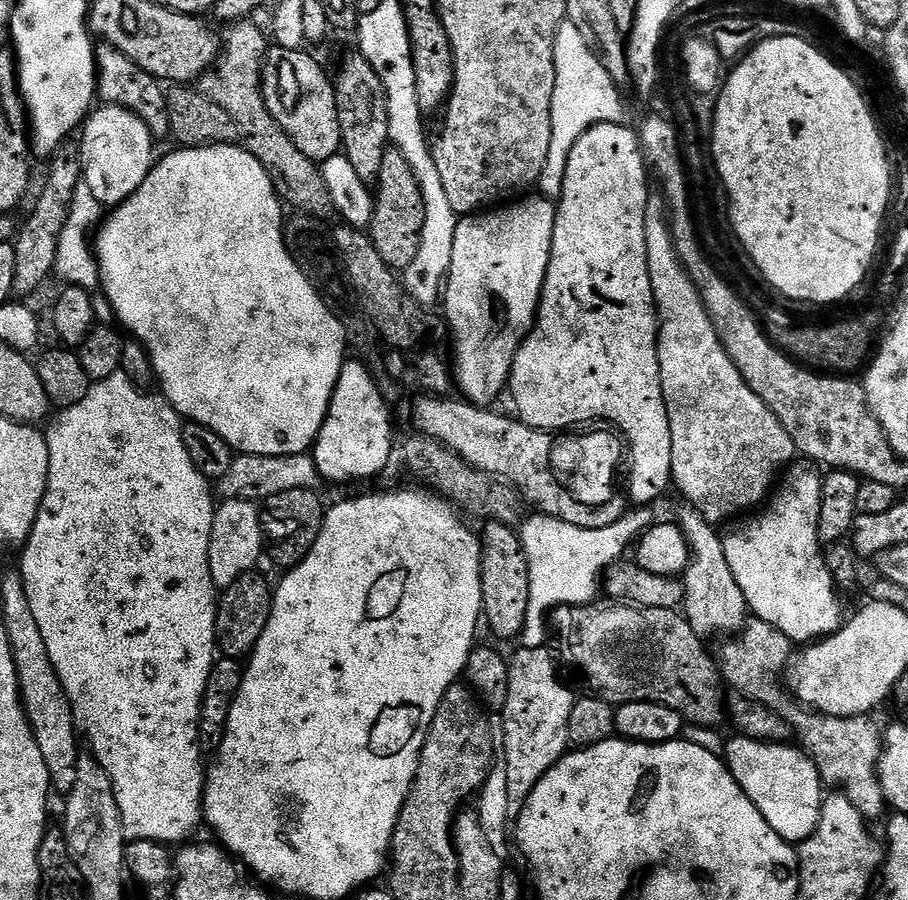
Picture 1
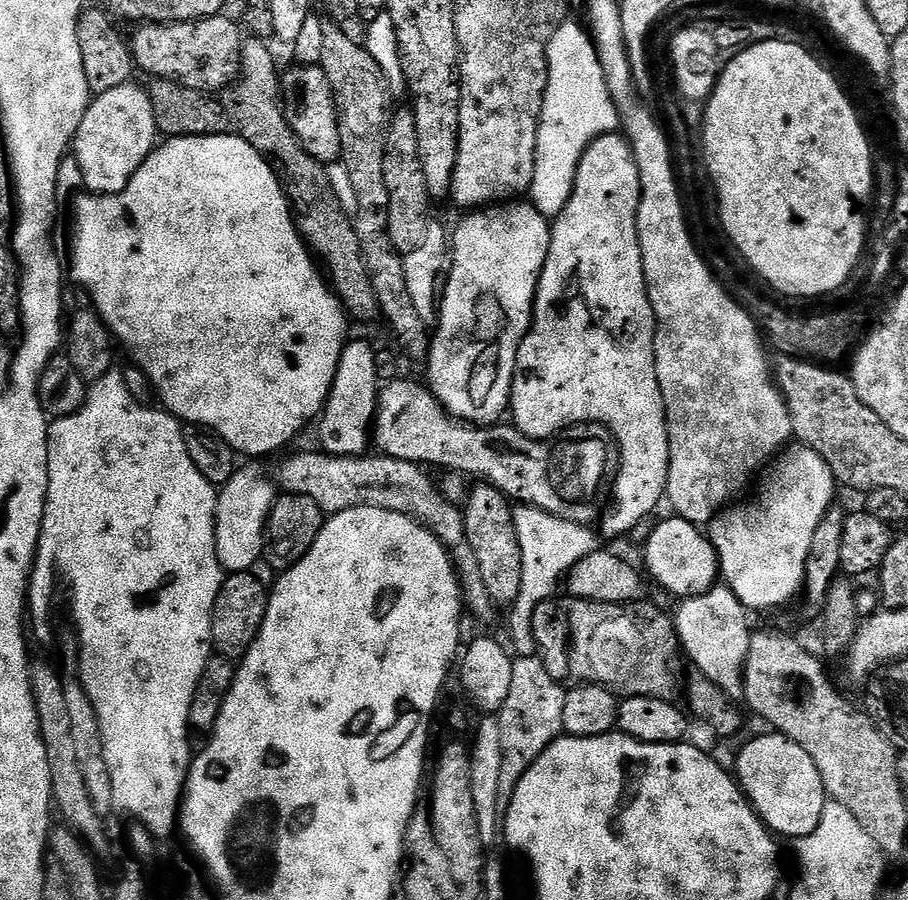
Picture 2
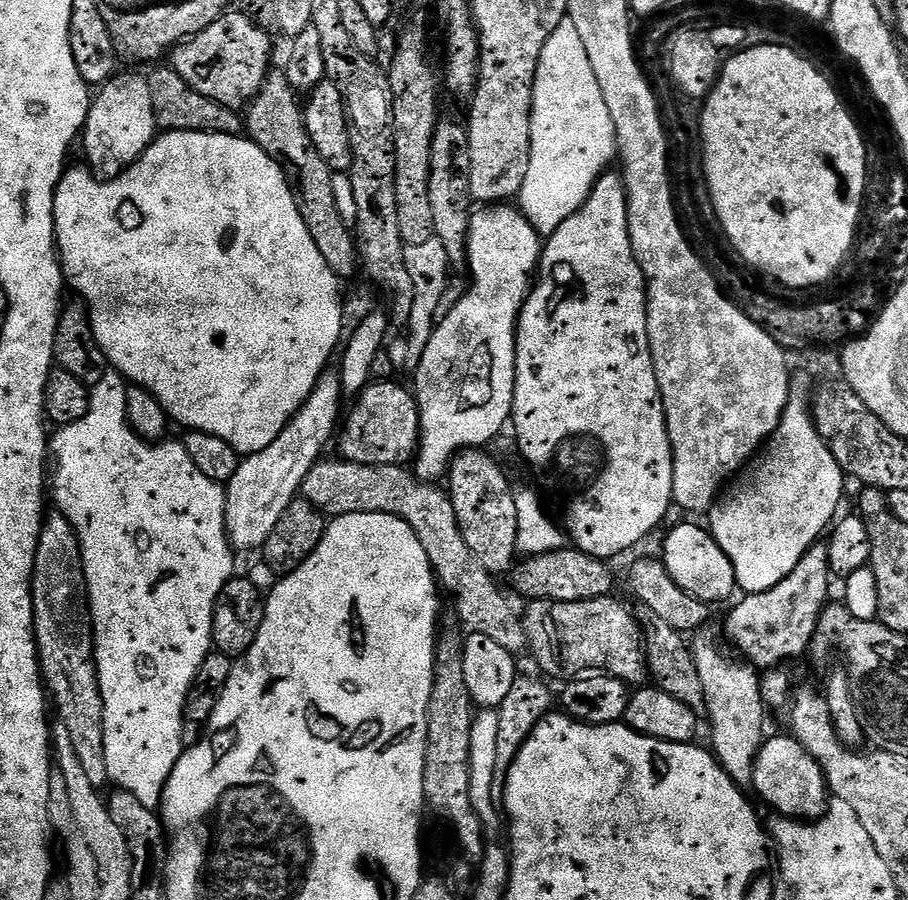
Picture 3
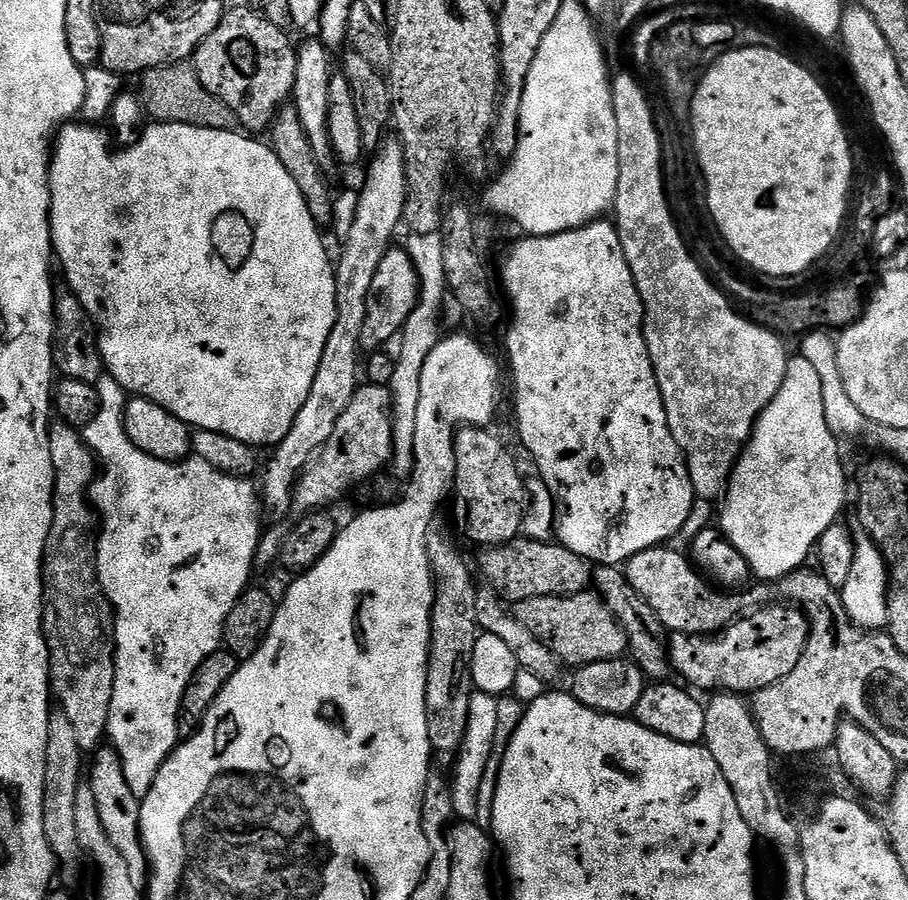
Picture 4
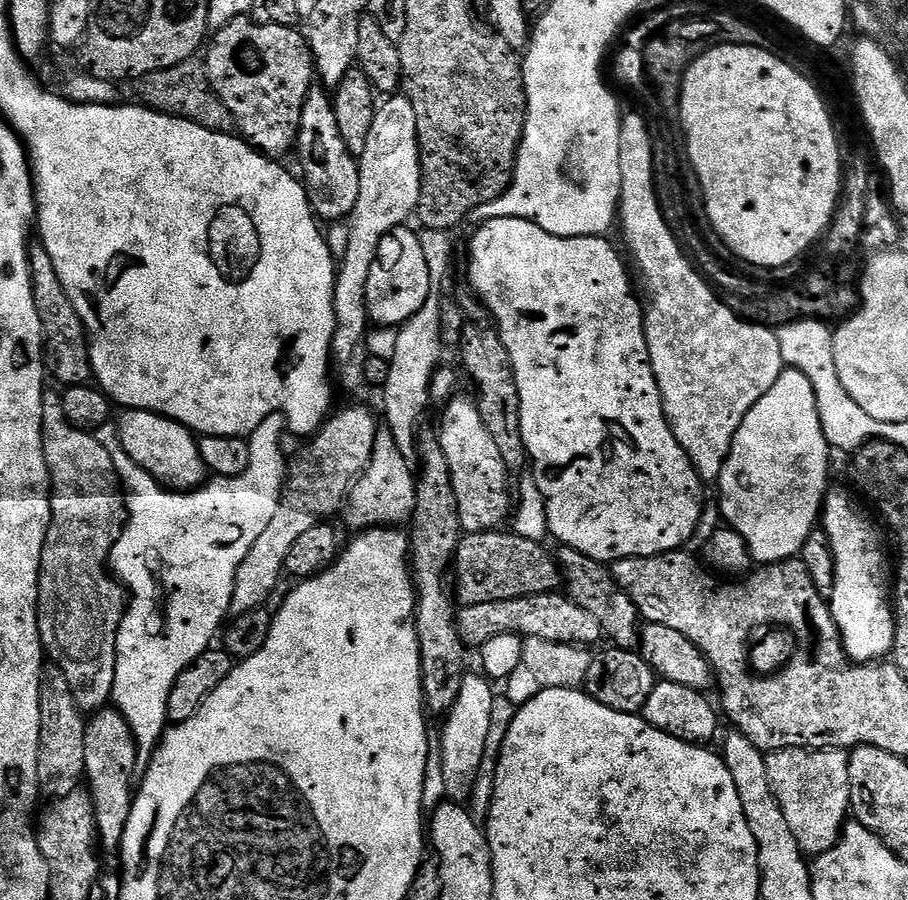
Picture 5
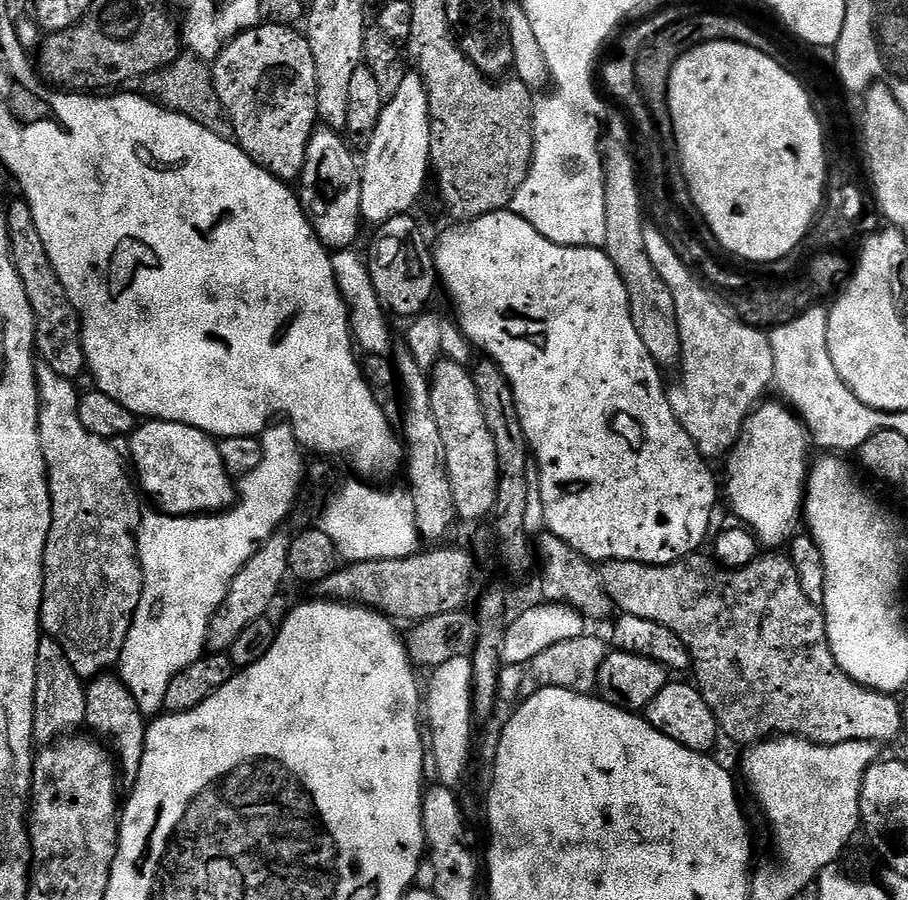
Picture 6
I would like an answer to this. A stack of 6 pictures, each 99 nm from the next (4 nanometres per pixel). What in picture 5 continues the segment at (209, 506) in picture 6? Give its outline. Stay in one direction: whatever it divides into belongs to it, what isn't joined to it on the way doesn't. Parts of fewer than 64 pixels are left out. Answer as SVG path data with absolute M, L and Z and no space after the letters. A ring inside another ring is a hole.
M137 408L127 409L118 423L120 445L161 484L173 490L191 490L200 487L206 480L206 469L200 453L200 441L191 428L179 424L156 412L143 412Z

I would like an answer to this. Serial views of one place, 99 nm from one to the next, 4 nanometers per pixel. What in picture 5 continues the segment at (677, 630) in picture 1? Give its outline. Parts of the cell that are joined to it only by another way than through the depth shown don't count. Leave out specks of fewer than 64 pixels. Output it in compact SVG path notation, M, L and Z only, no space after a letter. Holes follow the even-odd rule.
M559 591L546 594L534 594L526 598L510 598L506 602L482 602L481 604L466 604L457 611L456 625L460 637L469 649L483 649L490 638L498 638L498 634L514 632L521 638L533 636L546 642L562 642L563 644L579 644L593 646L602 640L598 618L578 606L566 594Z

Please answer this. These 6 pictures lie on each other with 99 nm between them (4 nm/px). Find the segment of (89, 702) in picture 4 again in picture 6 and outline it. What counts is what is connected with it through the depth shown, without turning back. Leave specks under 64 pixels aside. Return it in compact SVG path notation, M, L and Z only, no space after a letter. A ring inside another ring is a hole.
M46 363L37 367L36 381L40 395L40 445L48 467L48 489L52 499L52 521L44 551L44 597L40 623L43 631L56 640L62 650L66 650L66 658L70 658L80 679L87 682L119 665L126 634L142 598L144 579L140 556L136 552L136 533L140 531L142 519L141 497L129 469L126 464L124 469L116 453L117 445L90 434L90 430L82 426L81 393L76 392L77 385L54 374Z

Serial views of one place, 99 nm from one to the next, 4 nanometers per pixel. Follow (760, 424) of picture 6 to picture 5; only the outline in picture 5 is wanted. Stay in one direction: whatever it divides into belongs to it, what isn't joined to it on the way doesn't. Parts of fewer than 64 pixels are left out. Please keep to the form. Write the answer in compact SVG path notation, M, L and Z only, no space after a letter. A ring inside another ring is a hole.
M785 367L778 382L774 382L774 386L770 386L770 390L758 398L750 414L742 418L742 426L738 426L738 434L734 434L726 466L722 466L718 481L720 512L728 519L725 520L727 527L745 540L749 554L757 565L777 564L780 560L793 559L813 528L817 527L822 516L824 497L830 488L828 452L830 445L824 437L810 378L806 378L802 370Z

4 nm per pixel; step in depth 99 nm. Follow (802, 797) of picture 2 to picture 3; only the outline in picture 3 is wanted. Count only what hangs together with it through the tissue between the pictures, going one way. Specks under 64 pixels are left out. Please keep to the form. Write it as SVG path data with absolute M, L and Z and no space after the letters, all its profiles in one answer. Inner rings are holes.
M788 734L769 737L760 748L755 760L752 786L774 808L773 811L791 819L817 819L823 815L828 800L827 780L820 764L795 737Z

